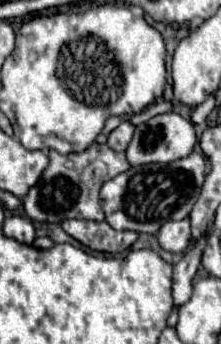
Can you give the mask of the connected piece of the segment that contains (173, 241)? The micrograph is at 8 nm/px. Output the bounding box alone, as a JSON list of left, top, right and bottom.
[157,219,191,253]

